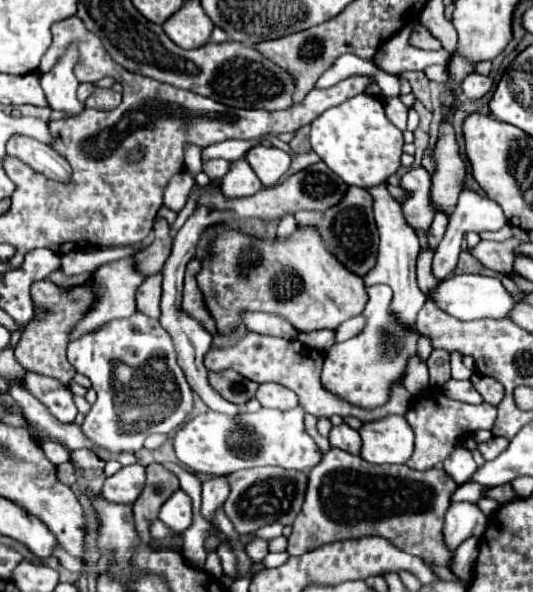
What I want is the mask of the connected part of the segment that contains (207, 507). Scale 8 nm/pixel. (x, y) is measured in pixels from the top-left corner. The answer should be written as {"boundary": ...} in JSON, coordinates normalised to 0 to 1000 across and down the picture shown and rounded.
{"boundary":[[[402,804],[379,814],[379,868],[394,878],[398,865],[417,855],[428,841],[428,804]]]}

